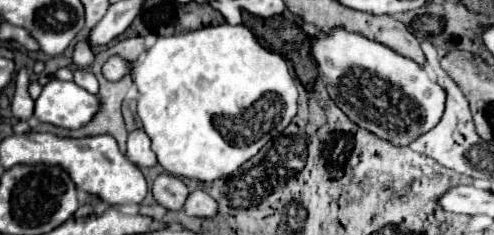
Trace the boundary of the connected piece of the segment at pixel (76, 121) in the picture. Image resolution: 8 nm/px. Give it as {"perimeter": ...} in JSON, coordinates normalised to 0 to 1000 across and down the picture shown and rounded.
{"perimeter":[[[103,336],[71,430],[71,498],[115,540],[160,549],[196,472],[196,413],[164,379],[152,345]]]}

